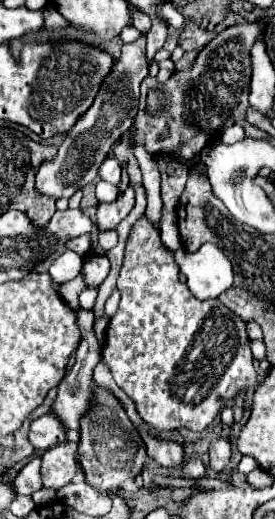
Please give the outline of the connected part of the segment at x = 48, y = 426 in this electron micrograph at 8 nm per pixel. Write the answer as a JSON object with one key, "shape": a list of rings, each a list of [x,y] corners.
{"shape":[[[53,413],[43,415],[31,423],[29,439],[35,445],[35,449],[43,449],[43,451],[51,449],[51,447],[67,441],[65,425],[61,425],[61,421],[57,421],[57,417],[53,417]]]}

